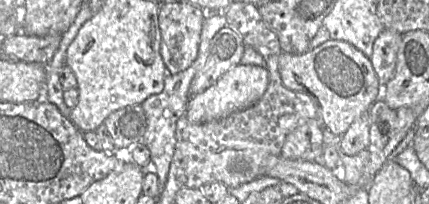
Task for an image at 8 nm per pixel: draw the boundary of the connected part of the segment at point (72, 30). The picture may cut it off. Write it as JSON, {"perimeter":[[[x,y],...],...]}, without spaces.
{"perimeter":[[[72,24],[62,34],[60,45],[53,58],[45,65],[46,83],[43,86],[44,100],[54,104],[65,117],[69,118],[71,109],[66,106],[63,98],[63,88],[60,83],[60,70],[65,65],[66,51],[71,42],[75,39],[81,26]]]}

